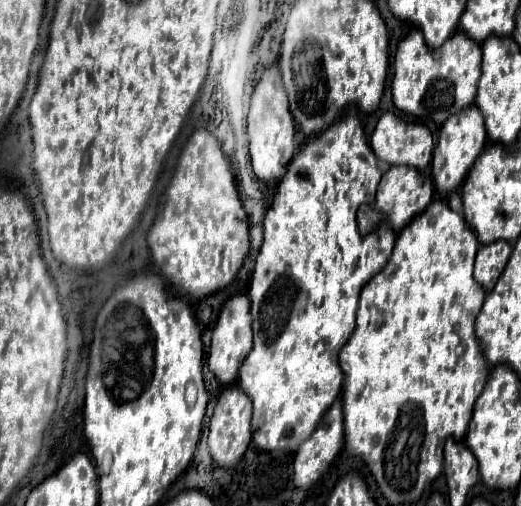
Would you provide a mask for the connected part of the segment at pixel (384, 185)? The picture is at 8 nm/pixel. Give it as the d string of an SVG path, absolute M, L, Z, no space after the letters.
M391 165L379 181L375 203L369 207L363 207L359 211L361 233L369 233L373 229L373 225L377 221L375 213L385 213L395 231L403 229L403 225L407 225L407 221L411 221L411 217L415 217L415 213L421 213L431 203L433 193L435 193L435 185L433 185L433 179L429 173L423 173L423 171L419 171L415 167L407 167L407 165Z

